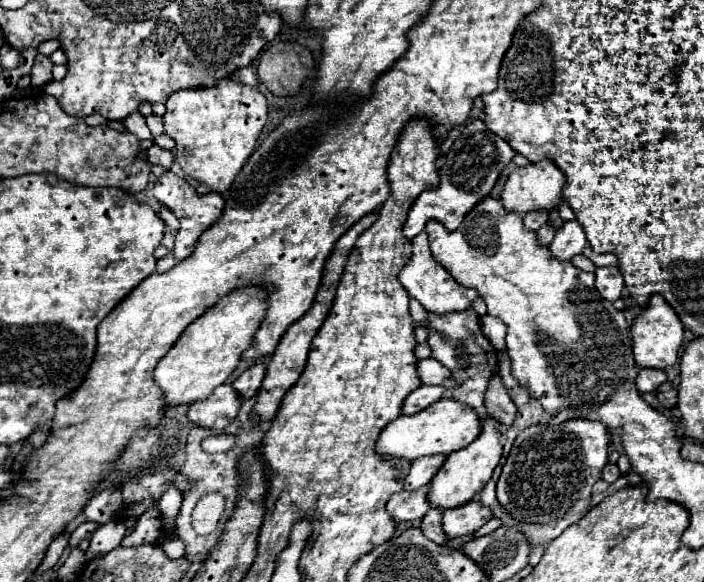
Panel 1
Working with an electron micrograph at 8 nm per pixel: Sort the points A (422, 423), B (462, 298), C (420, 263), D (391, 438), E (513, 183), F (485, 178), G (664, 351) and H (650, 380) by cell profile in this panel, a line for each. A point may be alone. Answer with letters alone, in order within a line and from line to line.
A D
B C
E
F
G
H

